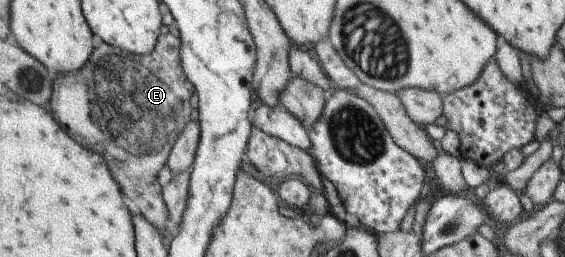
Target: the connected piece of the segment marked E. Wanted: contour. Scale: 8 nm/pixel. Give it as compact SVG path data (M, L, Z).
M171 19L171 27L167 27L167 31L163 31L163 35L160 36L158 47L151 54L133 54L129 51L121 50L116 46L107 44L100 36L94 35L94 53L91 55L90 61L80 70L77 75L73 71L66 71L63 76L70 76L68 81L60 81L61 83L71 83L72 86L56 86L53 89L53 103L55 105L55 114L58 117L58 122L64 125L71 137L77 139L79 143L83 142L83 145L89 145L95 149L95 151L103 151L108 161L110 169L113 171L118 183L122 185L123 194L127 196L127 199L131 200L131 203L135 205L137 213L144 219L150 221L157 229L165 228L169 229L169 216L167 201L162 195L164 186L163 183L159 183L159 175L163 175L163 167L168 167L167 163L170 163L171 153L175 150L175 145L179 142L179 137L183 135L183 131L186 131L187 123L191 123L191 115L195 115L195 107L191 107L191 99L195 99L196 88L194 84L186 77L186 72L182 67L182 39L180 36L182 32L179 27L175 27L176 20Z

